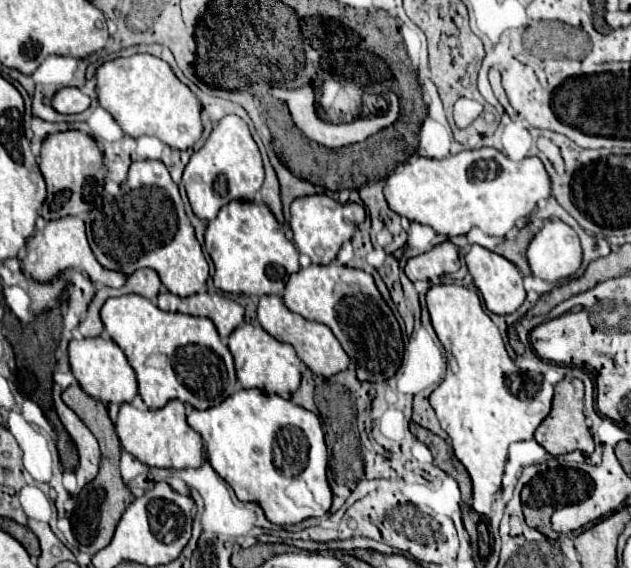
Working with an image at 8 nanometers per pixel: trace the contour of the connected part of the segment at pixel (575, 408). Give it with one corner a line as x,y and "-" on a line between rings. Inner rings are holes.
565,377
555,385
555,397
553,397
553,409
549,417
537,427
535,439
541,447
545,447
551,455
563,455
571,451
593,451
593,437
589,433
589,427
585,425
585,415
583,415
583,383
581,379

